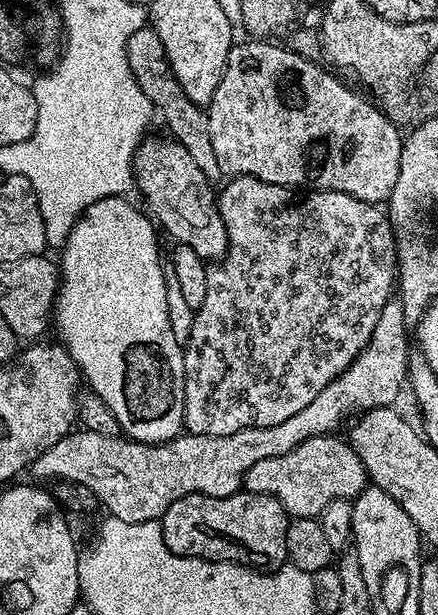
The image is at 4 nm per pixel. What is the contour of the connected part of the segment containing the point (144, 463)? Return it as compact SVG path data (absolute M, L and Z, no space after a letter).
M402 302L387 303L385 309L381 309L381 317L377 317L373 337L351 362L349 369L325 385L325 389L321 389L317 398L309 401L301 413L281 421L281 425L250 427L225 437L180 433L170 443L137 443L119 435L75 429L62 435L54 445L45 449L45 453L41 453L41 457L31 462L30 478L35 481L68 479L89 485L89 489L97 493L100 504L108 507L114 518L130 523L162 520L167 507L186 495L238 495L245 473L253 469L257 461L265 461L265 457L281 457L281 453L297 449L297 445L309 441L309 437L338 432L343 422L346 424L364 411L398 404L399 394L405 391L407 383L407 330Z

